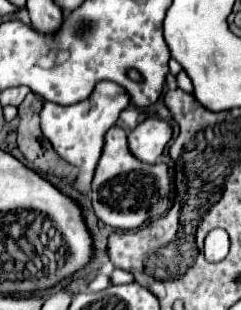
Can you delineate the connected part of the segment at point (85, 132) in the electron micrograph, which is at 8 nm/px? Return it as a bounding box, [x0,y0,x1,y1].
[40,81,130,193]

